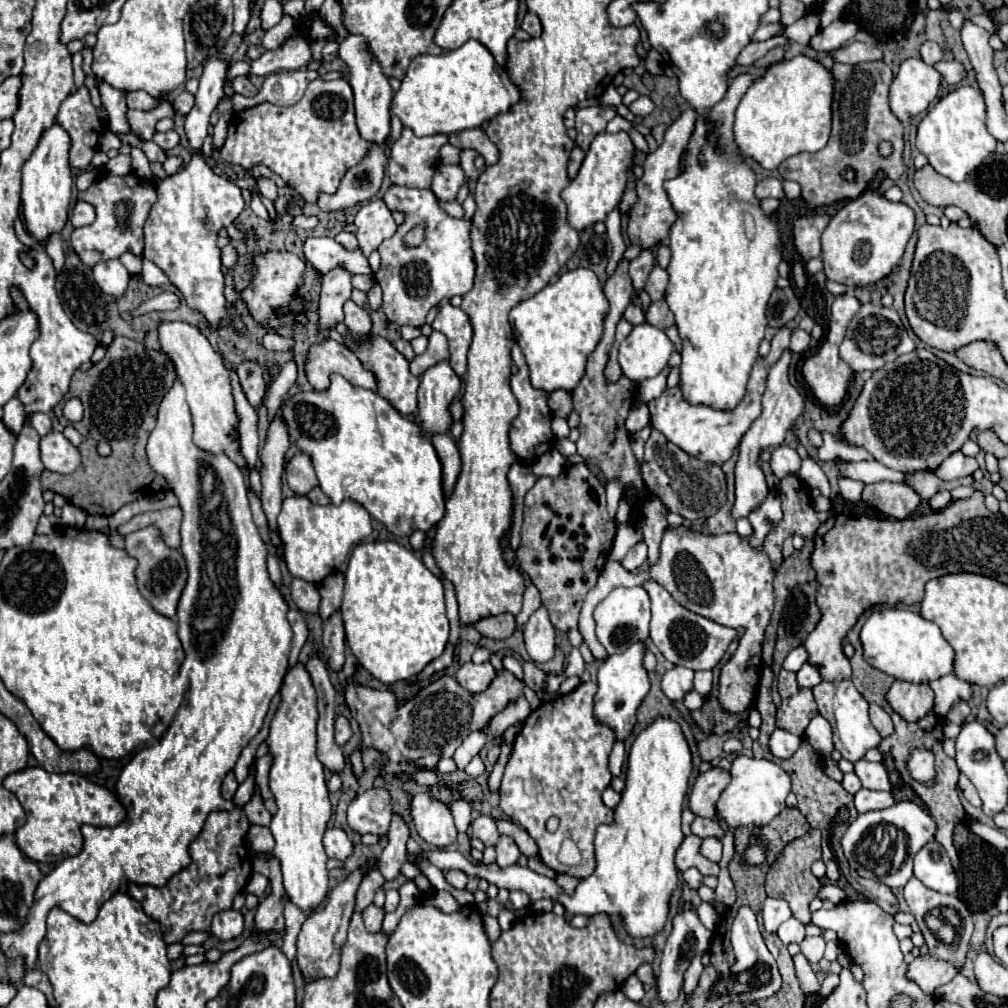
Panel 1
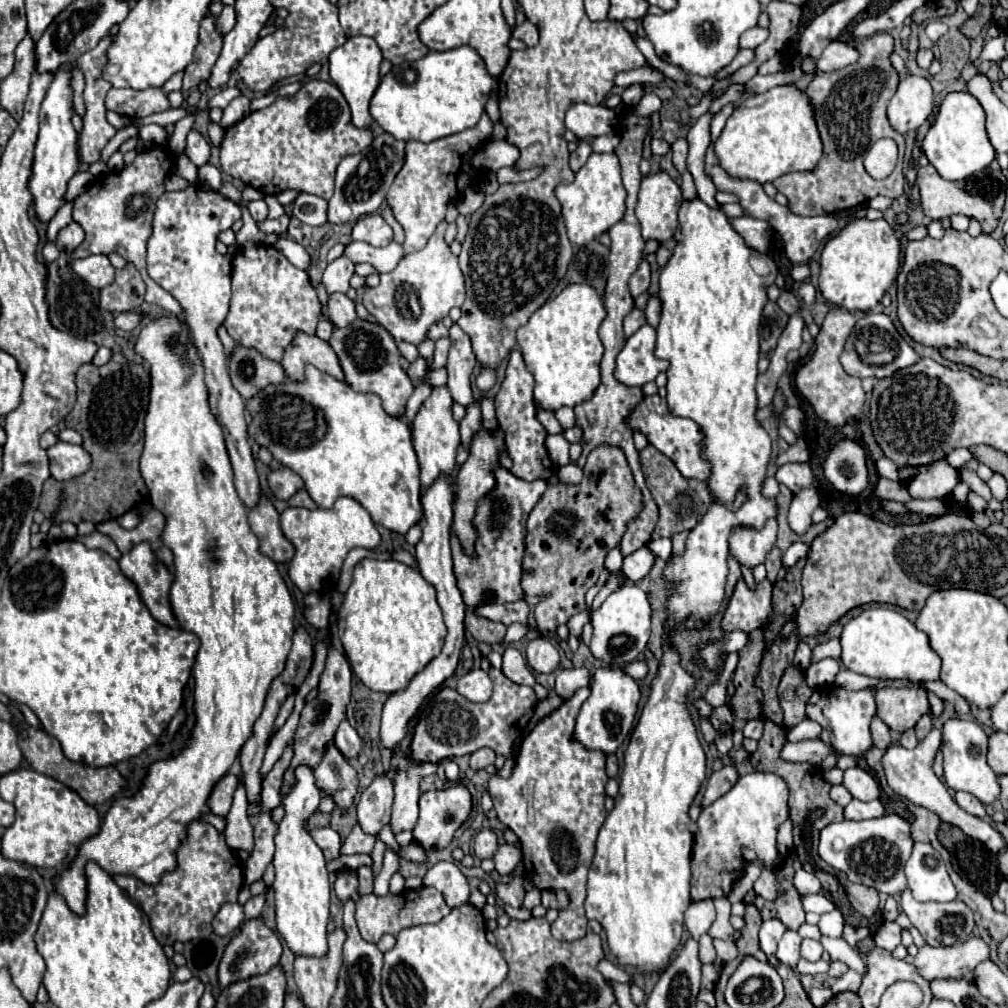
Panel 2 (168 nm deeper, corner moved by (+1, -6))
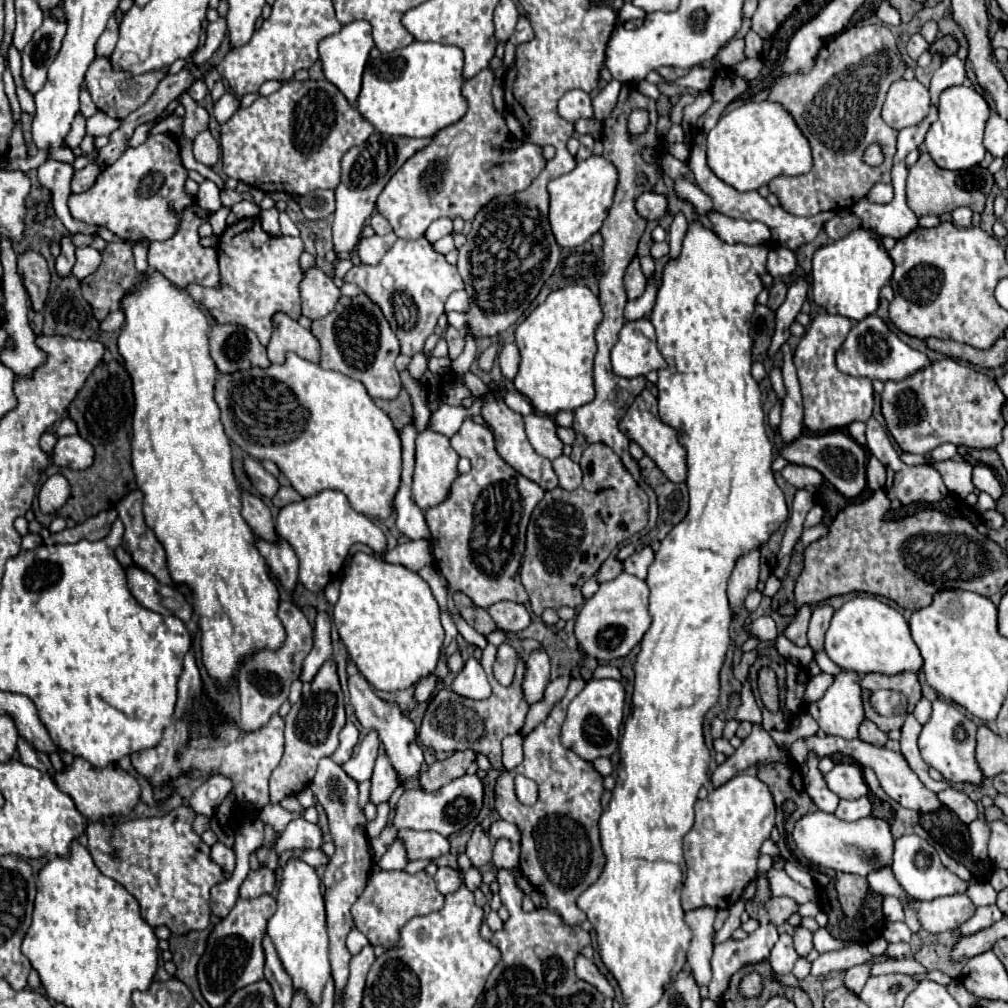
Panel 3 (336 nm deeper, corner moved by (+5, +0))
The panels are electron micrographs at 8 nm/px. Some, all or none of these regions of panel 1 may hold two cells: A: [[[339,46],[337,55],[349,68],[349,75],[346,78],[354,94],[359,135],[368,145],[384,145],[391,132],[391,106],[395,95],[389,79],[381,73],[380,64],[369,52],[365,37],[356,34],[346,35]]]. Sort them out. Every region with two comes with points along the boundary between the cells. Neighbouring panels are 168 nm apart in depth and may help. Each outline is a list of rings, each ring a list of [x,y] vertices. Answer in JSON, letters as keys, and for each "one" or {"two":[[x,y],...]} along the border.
{"A":"one"}

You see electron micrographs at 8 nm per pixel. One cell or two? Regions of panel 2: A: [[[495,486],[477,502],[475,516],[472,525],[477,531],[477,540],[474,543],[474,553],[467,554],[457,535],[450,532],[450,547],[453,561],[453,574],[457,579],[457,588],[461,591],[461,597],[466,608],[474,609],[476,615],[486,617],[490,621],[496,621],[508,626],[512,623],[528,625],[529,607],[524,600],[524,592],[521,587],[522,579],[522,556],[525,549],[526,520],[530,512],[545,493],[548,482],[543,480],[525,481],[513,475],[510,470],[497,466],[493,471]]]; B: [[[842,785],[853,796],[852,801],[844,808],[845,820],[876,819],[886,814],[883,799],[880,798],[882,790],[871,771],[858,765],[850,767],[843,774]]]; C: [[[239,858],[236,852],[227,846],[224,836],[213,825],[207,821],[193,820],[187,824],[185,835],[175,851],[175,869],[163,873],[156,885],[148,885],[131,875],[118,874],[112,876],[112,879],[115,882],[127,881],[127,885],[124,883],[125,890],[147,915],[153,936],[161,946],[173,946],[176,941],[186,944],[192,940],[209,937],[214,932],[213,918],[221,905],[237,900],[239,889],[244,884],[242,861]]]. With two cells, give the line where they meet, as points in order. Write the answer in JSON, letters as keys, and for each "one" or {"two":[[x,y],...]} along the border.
{"A":{"two":[[523,600],[501,603],[485,601],[474,609]]},"B":{"two":[[853,798],[866,801],[880,799]]},"C":"one"}

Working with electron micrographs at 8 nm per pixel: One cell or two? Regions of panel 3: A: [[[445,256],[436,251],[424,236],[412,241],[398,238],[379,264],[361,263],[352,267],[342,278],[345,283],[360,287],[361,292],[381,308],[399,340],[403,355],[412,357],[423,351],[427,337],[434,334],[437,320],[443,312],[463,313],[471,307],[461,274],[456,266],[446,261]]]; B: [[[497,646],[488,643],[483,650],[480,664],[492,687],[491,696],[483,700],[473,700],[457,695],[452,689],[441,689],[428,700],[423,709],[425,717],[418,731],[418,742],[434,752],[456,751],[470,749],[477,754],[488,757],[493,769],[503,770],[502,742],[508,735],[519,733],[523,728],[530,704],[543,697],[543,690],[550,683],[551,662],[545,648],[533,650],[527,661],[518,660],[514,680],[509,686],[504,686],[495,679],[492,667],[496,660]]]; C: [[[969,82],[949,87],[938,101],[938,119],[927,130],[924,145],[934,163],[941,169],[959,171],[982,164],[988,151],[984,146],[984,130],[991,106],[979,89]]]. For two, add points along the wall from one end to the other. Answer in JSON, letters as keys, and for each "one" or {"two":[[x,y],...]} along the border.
{"A":{"two":[[463,289],[455,290],[446,299],[443,305],[444,311]]},"B":{"two":[[524,661],[523,680],[521,683],[524,698],[530,703]]},"C":"one"}

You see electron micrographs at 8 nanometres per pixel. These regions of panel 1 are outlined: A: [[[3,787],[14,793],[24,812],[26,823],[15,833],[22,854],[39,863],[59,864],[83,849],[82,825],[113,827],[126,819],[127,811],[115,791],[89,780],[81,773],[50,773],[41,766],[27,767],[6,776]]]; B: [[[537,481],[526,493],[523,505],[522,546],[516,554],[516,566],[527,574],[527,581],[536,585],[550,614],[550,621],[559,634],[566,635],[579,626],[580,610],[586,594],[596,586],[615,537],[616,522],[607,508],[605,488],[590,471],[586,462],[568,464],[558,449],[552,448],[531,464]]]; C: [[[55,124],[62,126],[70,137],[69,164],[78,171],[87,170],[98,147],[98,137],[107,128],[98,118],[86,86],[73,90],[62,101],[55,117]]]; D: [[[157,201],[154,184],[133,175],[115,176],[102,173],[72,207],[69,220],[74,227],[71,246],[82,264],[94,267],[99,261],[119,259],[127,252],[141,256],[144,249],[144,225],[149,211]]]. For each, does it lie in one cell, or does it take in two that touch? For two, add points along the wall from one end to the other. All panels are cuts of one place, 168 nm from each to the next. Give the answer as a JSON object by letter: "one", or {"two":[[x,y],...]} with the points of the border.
{"A":"one","B":{"two":[[567,463],[556,476],[544,475],[536,477]]},"C":"one","D":{"two":[[79,199],[88,202],[93,207],[95,214],[91,222],[74,228]]}}

